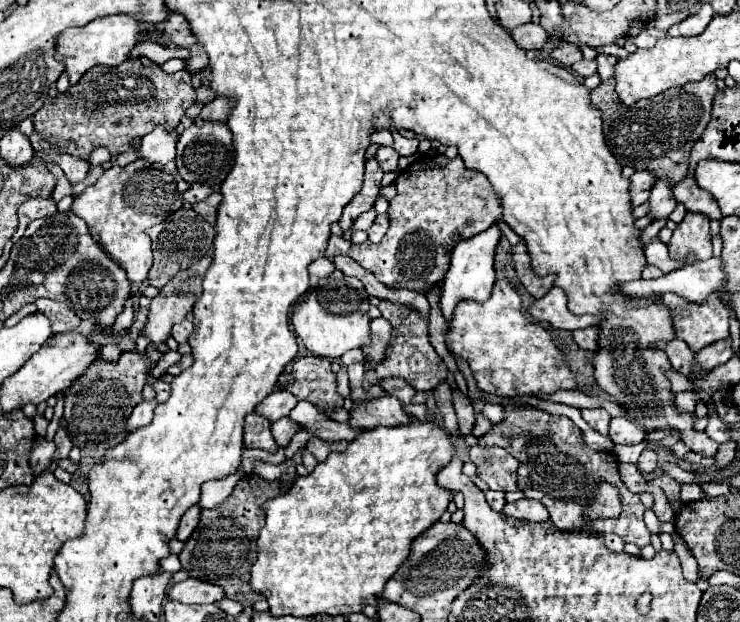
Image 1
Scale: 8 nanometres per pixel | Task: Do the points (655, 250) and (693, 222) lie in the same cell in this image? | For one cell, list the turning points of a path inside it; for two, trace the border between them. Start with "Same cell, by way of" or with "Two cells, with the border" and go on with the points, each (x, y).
Two cells, with the border (667, 245), (669, 247), (669, 254), (673, 258), (685, 259), (685, 256), (688, 256), (689, 254), (695, 254), (697, 260)

